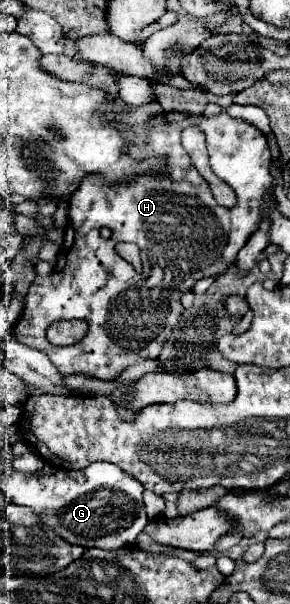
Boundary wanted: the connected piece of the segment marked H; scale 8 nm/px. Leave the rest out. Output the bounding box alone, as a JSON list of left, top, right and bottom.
[16,110,272,380]

